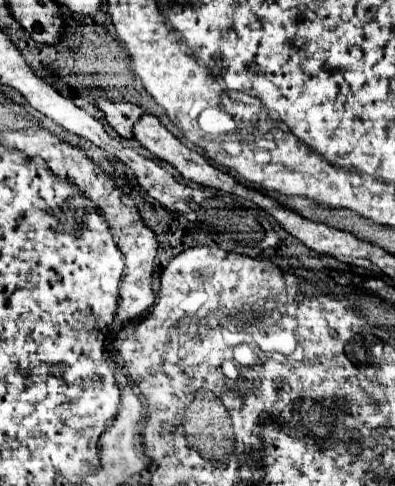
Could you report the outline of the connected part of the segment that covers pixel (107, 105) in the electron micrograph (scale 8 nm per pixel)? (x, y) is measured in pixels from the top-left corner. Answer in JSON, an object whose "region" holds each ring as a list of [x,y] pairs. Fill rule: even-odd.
{"region":[[[95,99],[97,109],[101,109],[105,113],[107,123],[125,139],[131,139],[131,127],[133,123],[143,115],[143,109],[133,105],[133,103],[125,103],[125,101],[111,101],[111,99]]]}

